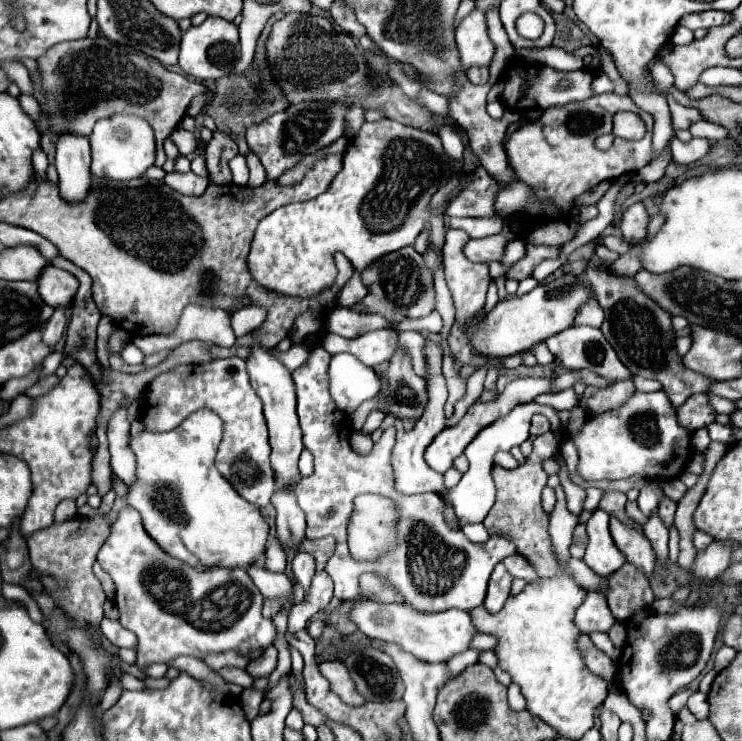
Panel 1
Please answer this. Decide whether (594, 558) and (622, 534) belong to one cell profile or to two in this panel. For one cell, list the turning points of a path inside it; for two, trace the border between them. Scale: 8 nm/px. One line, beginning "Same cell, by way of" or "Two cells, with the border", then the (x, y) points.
Two cells, with the border (610, 515), (610, 533), (613, 537), (613, 540), (615, 541), (615, 544), (619, 547), (619, 550), (621, 550), (621, 552), (625, 555), (626, 563)

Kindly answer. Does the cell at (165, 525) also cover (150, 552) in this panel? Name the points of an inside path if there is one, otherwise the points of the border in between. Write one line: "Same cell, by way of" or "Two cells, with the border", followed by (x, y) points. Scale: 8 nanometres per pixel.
Two cells, with the border (128, 505), (140, 512), (147, 534), (154, 538), (157, 544), (165, 552), (170, 553), (171, 556), (198, 569), (217, 566), (232, 569)

